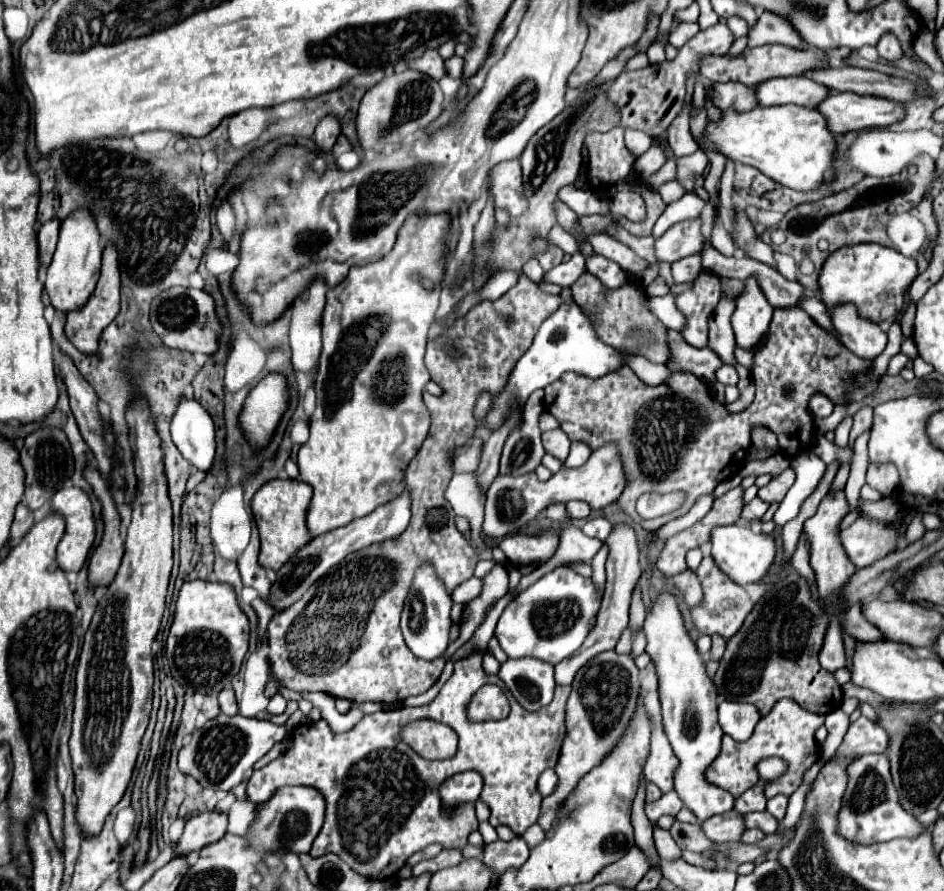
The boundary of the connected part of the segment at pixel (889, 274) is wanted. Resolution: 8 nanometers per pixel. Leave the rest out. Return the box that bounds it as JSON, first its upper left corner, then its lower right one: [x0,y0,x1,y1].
[820,243,918,321]

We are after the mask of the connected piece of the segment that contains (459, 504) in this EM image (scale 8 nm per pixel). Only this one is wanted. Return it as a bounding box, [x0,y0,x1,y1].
[444,473,484,535]

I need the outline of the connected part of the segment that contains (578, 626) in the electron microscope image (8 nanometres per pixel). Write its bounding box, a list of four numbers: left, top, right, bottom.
[496,567,602,663]

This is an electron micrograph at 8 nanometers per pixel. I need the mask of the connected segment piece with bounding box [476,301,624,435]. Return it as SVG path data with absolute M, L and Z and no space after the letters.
M574 301L562 303L558 307L558 311L552 313L552 317L548 317L542 323L542 327L538 329L536 337L534 337L532 347L520 357L514 371L510 373L506 387L492 397L492 409L488 411L484 421L480 421L476 425L476 435L486 435L486 431L492 433L492 431L500 429L504 425L504 421L508 421L510 413L516 409L522 409L526 405L528 397L536 389L544 389L546 385L556 381L566 371L582 373L588 377L602 377L614 369L620 369L622 365L624 365L622 351L618 351L610 345L604 345L602 341L596 339L592 323L584 315L584 311Z

